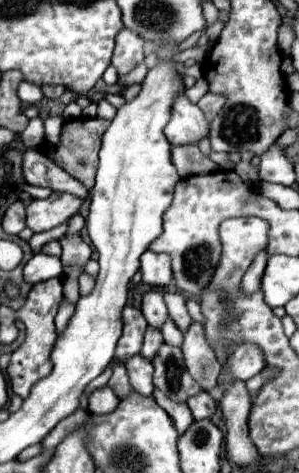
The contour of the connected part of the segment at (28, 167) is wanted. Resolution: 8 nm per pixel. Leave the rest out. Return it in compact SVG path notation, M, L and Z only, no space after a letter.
M27 149L23 153L23 177L29 185L37 187L49 187L53 191L67 191L75 193L81 199L89 197L89 191L81 187L77 179L73 179L69 173L65 173L59 165L55 165L45 153Z

